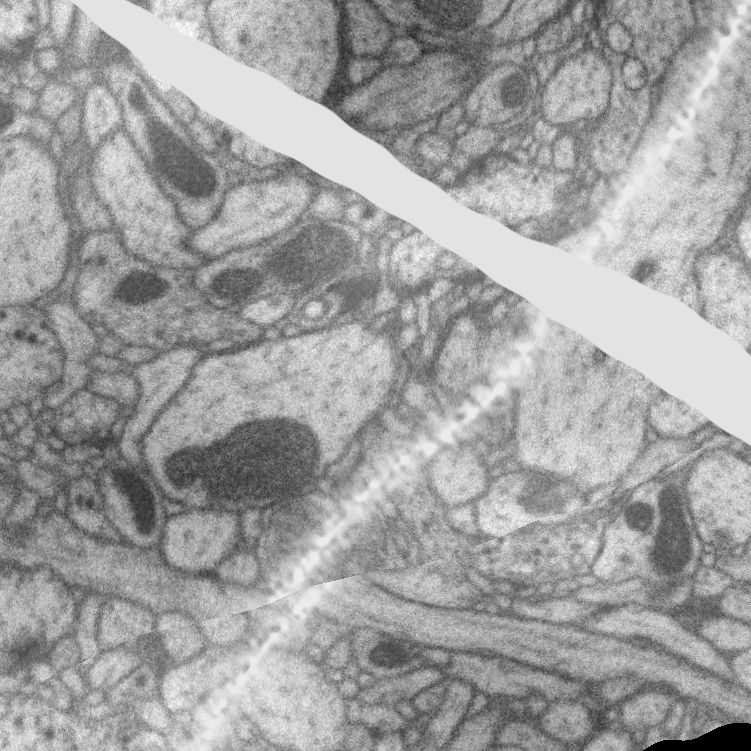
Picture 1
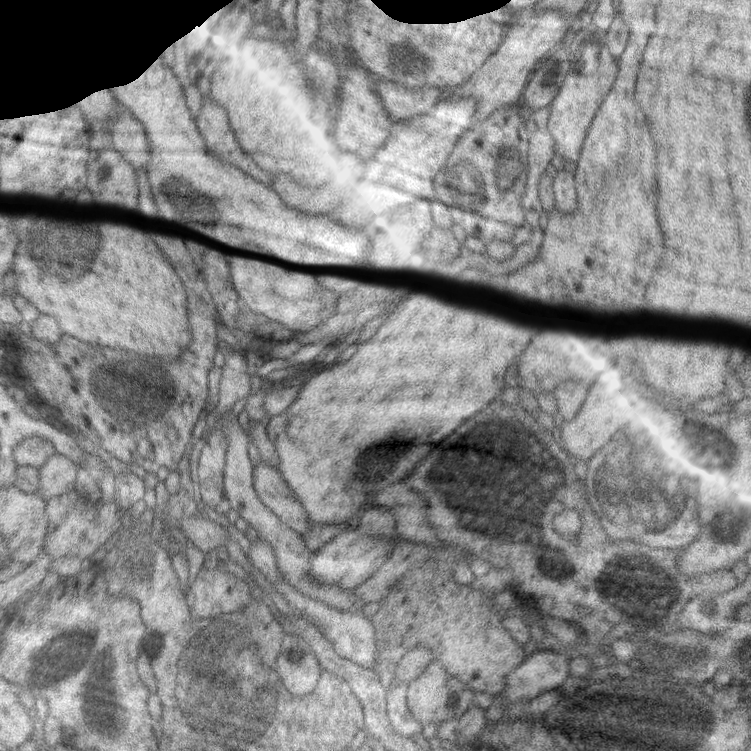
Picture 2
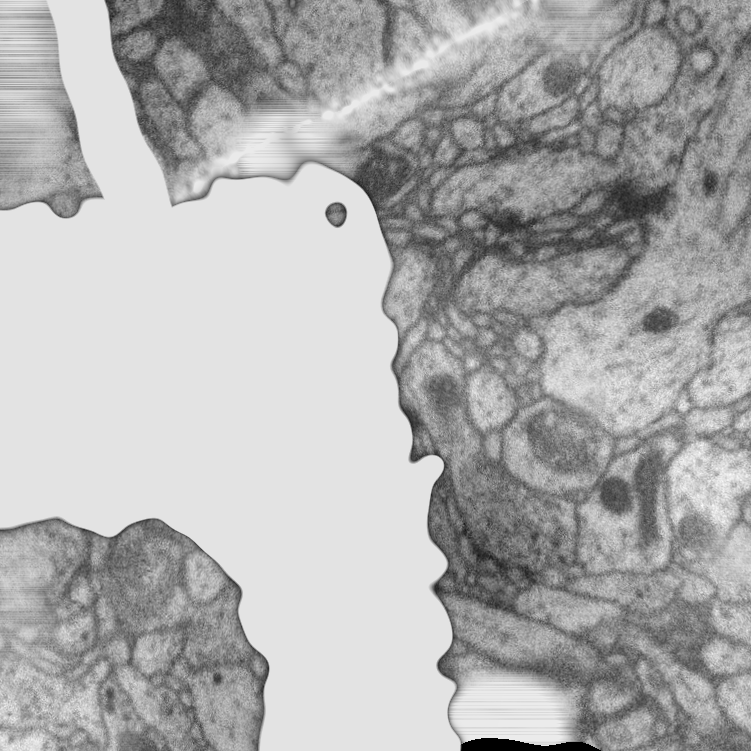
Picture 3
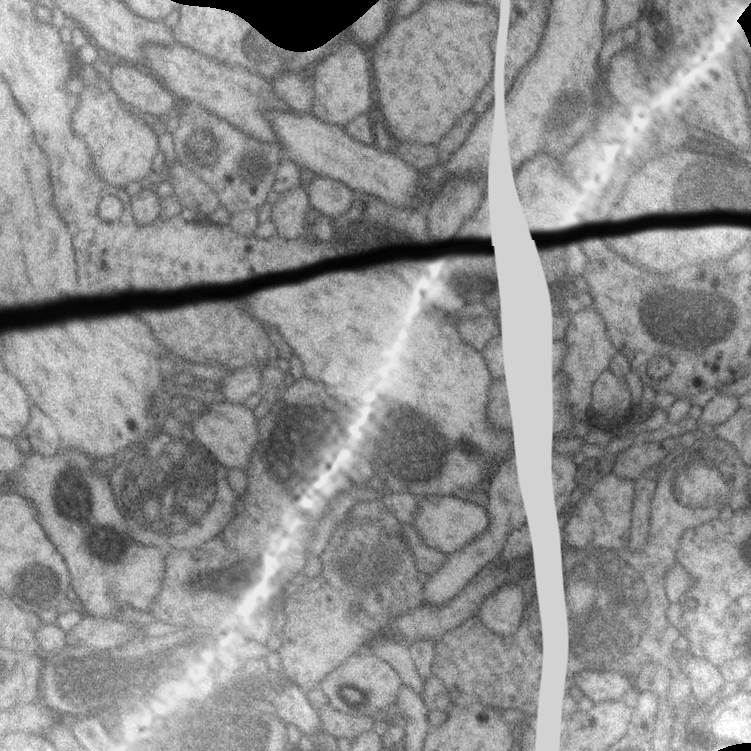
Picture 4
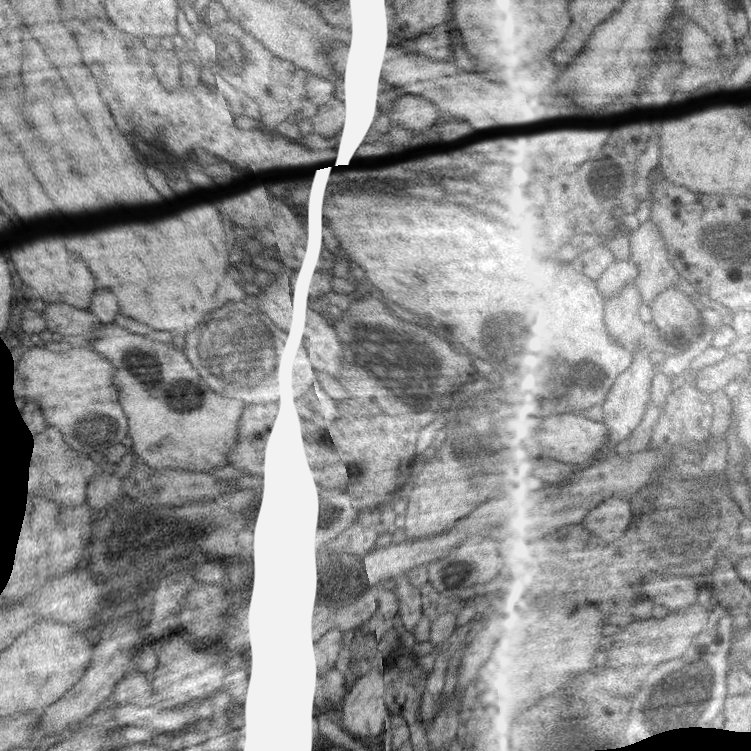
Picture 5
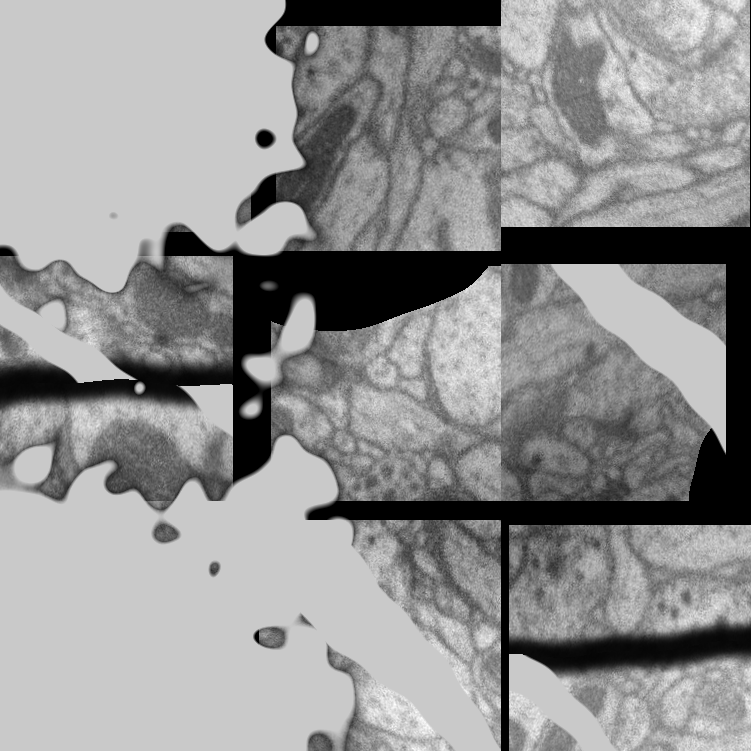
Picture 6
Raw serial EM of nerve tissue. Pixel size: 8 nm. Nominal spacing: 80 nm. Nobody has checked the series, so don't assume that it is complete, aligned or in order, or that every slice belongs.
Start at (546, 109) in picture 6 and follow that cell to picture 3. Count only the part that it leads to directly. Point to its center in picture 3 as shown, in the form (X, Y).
(696, 589)

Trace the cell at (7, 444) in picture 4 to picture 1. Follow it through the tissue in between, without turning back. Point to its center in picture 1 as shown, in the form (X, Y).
(666, 453)

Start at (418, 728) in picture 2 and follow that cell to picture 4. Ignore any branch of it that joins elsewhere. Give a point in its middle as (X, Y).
(409, 702)

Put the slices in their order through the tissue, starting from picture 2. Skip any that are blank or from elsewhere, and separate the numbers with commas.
2, 4, 5, 3, 1, 6

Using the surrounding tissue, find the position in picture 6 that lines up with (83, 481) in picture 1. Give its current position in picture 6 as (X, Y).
(626, 706)

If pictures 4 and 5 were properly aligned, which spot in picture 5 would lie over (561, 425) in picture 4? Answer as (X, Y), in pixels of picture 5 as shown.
(629, 344)

